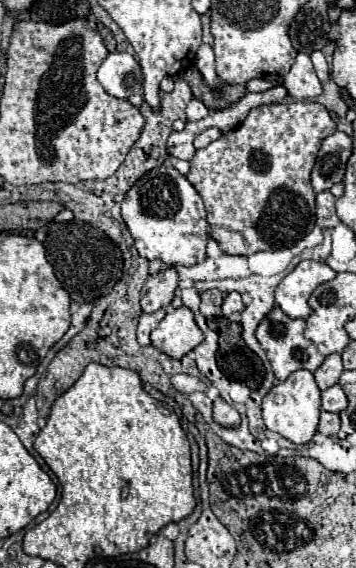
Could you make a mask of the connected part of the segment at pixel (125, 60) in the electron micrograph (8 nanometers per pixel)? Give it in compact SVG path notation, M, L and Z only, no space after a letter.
M110 53L98 69L98 81L108 95L118 99L142 93L142 71L130 53Z

